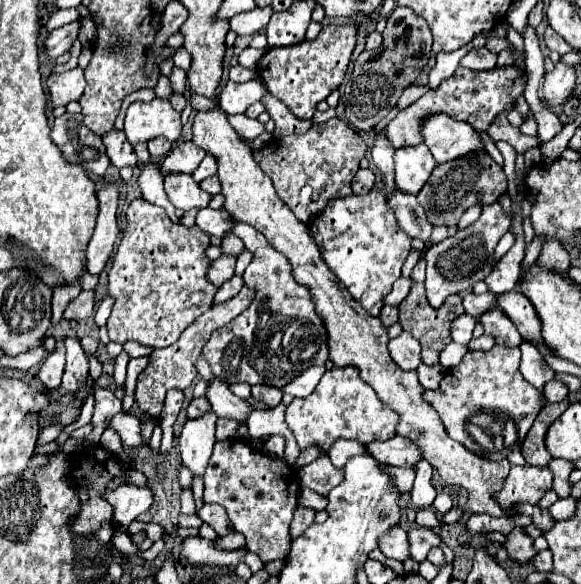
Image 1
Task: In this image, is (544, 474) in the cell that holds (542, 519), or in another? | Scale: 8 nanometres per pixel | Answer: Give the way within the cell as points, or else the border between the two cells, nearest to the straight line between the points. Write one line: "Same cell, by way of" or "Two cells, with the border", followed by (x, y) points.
Two cells, with the border (513, 511), (515, 507), (520, 504), (528, 503), (531, 505), (538, 505)

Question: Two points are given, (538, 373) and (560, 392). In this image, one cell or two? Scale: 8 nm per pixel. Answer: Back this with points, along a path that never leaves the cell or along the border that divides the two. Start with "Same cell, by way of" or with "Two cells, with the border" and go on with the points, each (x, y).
Two cells, with the border (543, 395), (545, 385), (548, 382), (550, 382), (550, 380), (555, 379)

